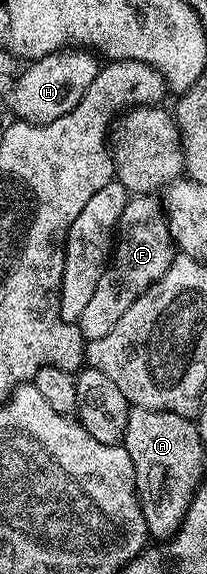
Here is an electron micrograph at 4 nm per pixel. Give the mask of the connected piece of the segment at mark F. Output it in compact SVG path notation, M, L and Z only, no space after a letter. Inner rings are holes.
M136 195L129 199L121 213L115 239L109 266L77 322L79 331L88 342L105 337L125 315L126 309L133 305L133 301L163 277L177 257L162 202L153 195Z

